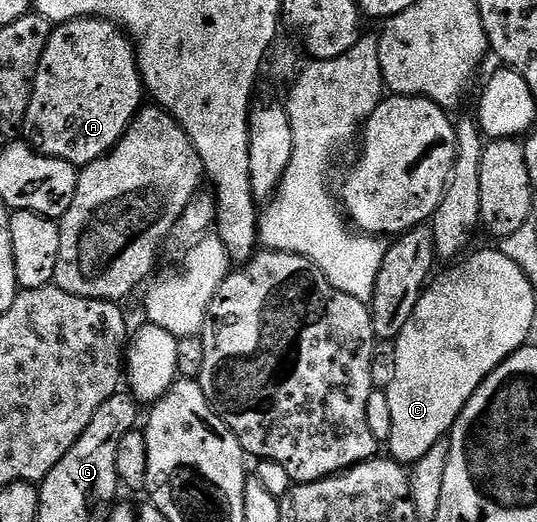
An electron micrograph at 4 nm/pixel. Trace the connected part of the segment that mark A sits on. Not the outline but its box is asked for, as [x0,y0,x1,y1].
[25,18,143,166]

